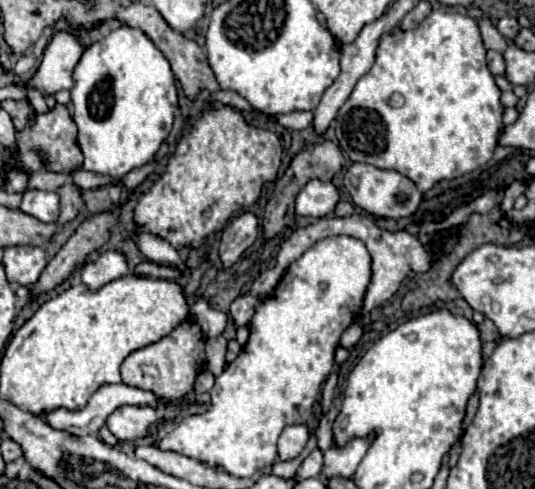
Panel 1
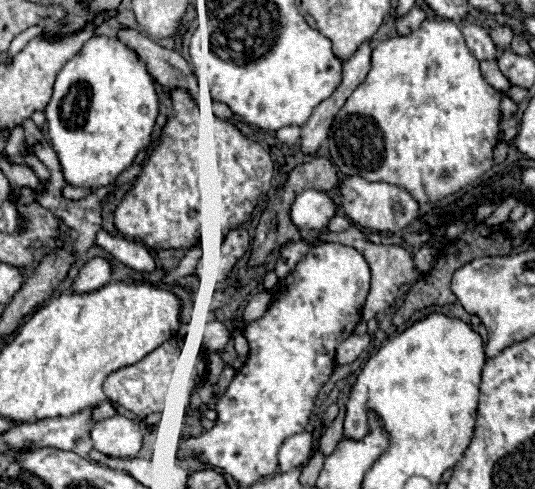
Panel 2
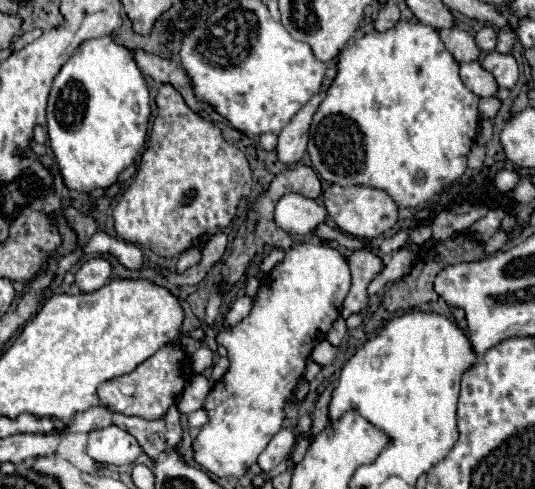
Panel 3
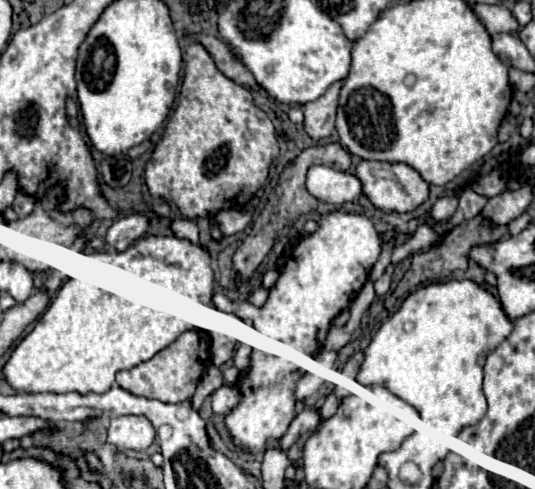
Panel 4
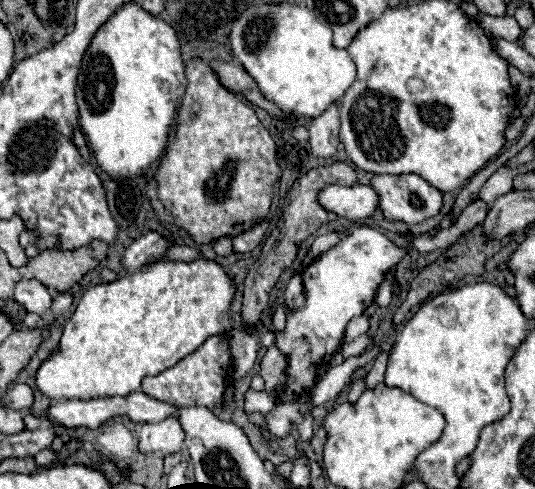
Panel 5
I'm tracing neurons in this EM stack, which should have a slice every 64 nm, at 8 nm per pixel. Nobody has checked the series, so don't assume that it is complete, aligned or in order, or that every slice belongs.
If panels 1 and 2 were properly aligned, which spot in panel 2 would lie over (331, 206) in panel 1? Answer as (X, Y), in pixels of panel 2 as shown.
(322, 217)

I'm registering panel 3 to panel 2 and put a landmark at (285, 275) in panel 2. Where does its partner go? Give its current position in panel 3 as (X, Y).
(263, 279)

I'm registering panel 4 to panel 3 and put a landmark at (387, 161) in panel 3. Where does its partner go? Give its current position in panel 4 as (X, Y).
(414, 136)

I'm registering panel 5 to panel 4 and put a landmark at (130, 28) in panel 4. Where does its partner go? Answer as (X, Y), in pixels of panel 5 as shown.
(128, 54)

